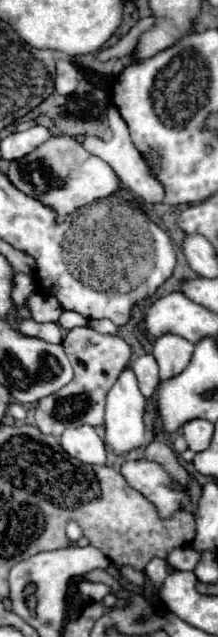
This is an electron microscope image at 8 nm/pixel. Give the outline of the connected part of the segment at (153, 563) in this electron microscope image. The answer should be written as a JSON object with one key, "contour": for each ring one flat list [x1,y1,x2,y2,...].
{"contour":[[152,557,144,571,146,571,146,575,152,579,152,583,154,583,156,587,160,587,160,583,162,583,162,581,166,579,166,575,168,575,168,563,166,563,164,559,160,559,160,557]]}

